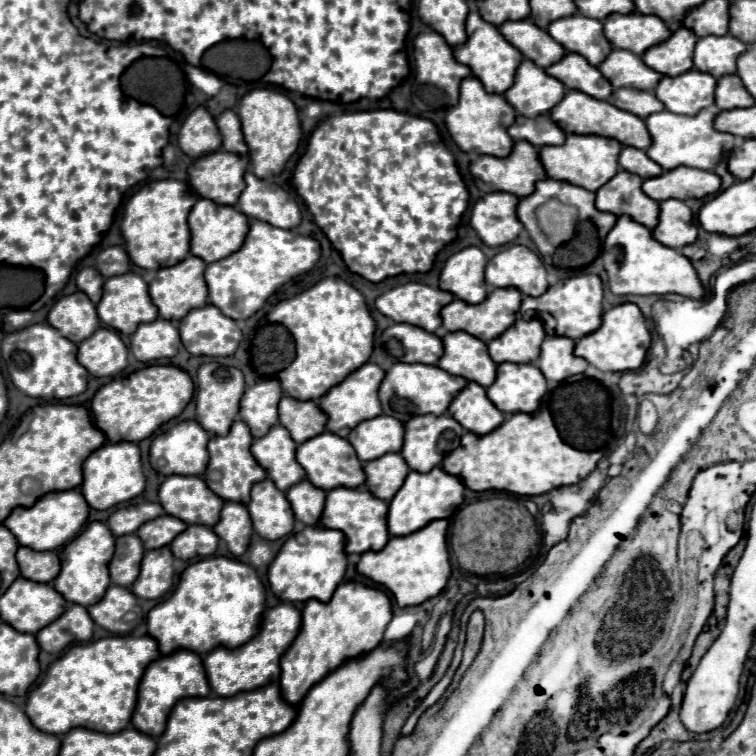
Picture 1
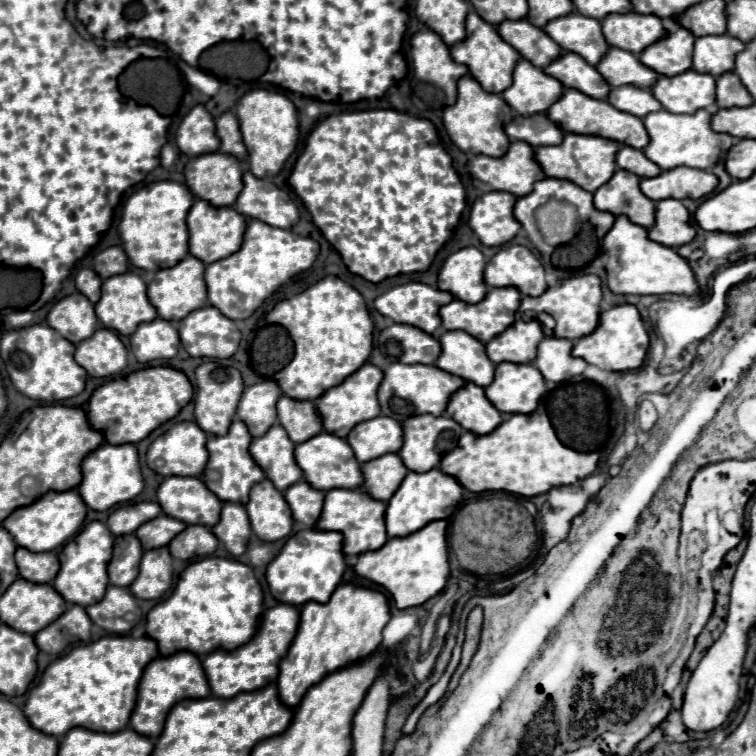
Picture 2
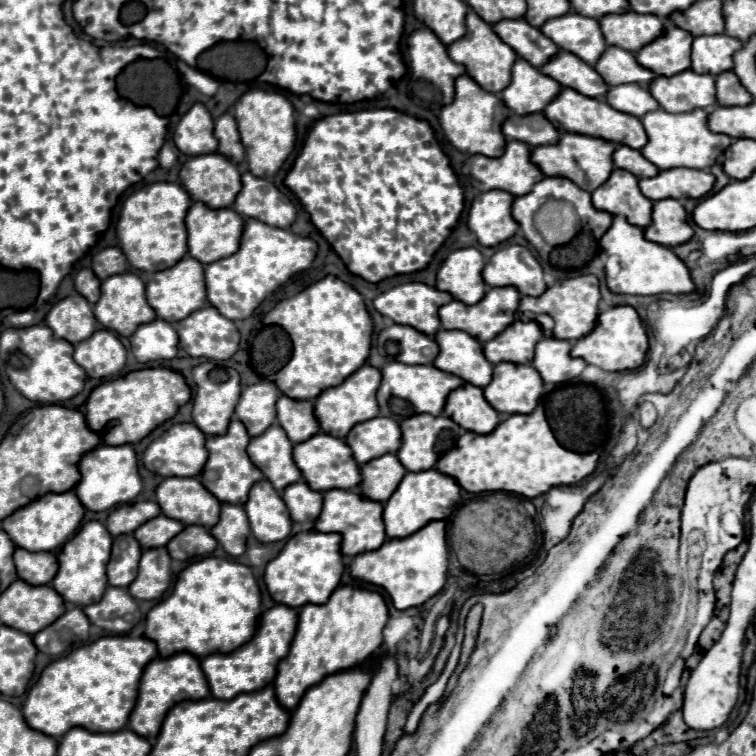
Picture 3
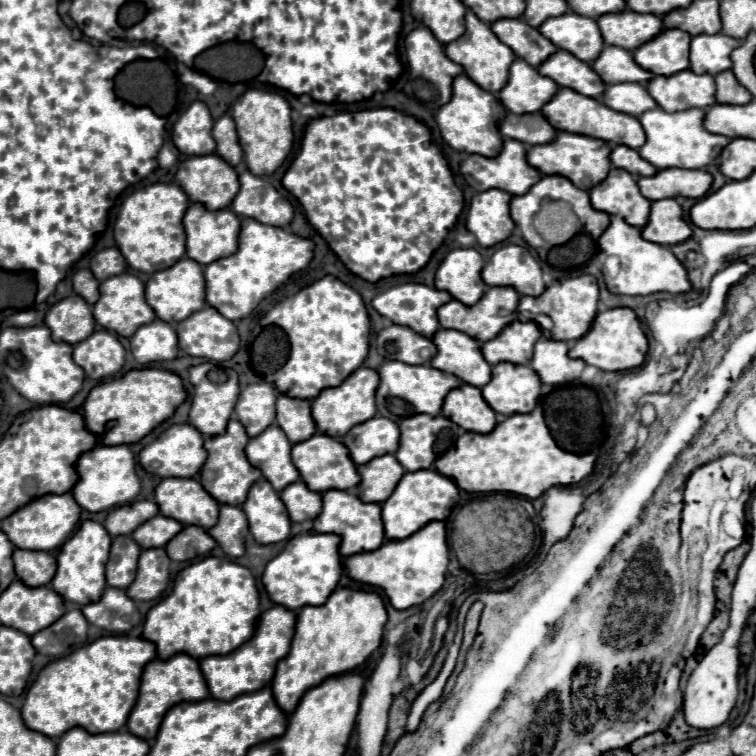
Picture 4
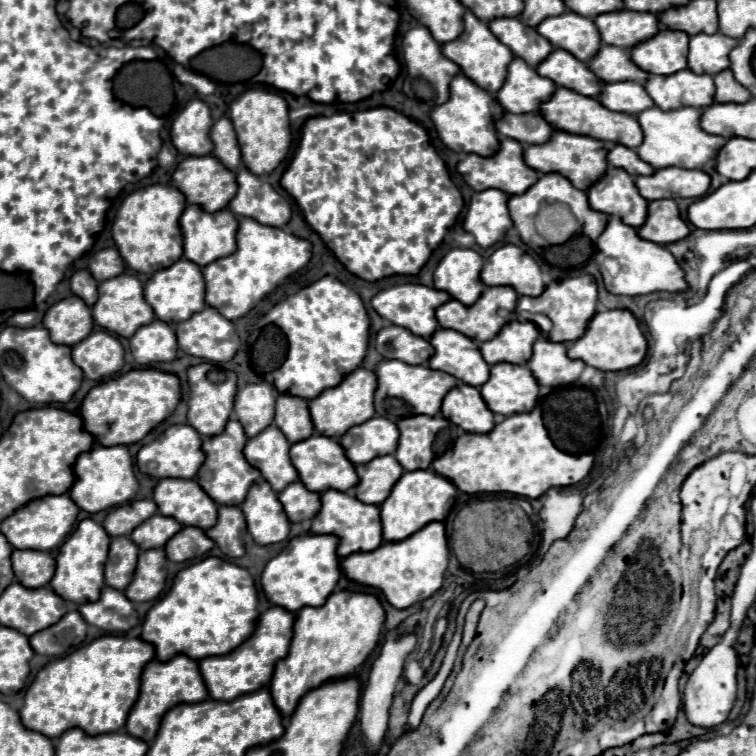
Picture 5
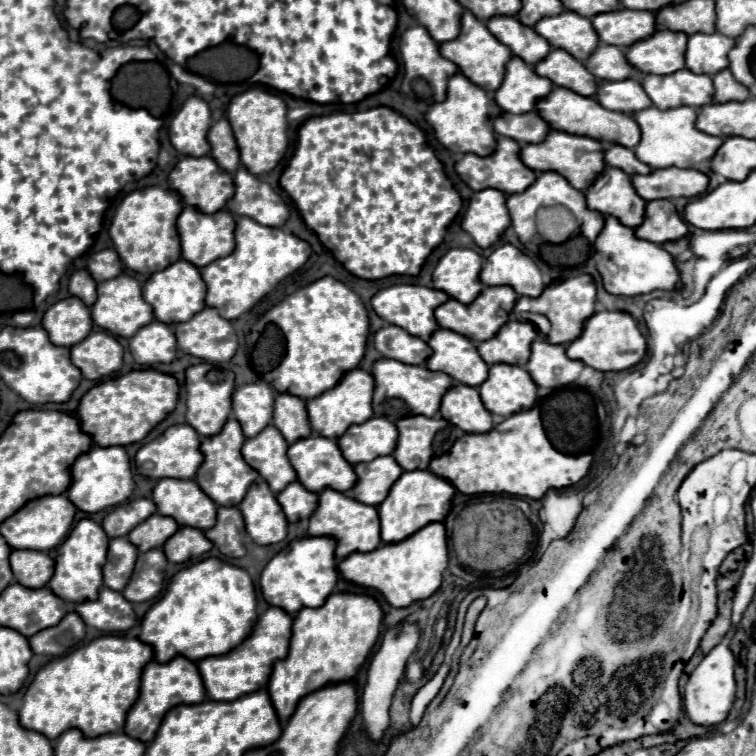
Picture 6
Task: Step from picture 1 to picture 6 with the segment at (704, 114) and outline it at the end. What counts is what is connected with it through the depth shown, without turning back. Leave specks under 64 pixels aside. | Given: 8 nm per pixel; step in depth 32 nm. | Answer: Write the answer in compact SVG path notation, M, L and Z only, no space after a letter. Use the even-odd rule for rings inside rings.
M650 106L646 110L636 112L634 120L642 130L642 140L634 148L634 154L638 156L638 160L642 160L654 170L670 168L670 166L694 168L696 164L710 160L724 140L718 136L710 136L706 132L700 132L696 128L696 116L698 116L698 110L690 106L680 106L672 110L660 110L656 106Z

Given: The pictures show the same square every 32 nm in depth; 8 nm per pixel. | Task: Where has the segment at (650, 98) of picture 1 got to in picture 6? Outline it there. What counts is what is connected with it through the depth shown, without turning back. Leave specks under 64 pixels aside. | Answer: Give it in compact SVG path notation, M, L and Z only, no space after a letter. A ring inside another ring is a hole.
M632 78L620 80L620 82L602 80L598 84L596 100L608 110L616 110L616 112L624 112L624 114L636 114L636 112L652 106L652 100L644 92L642 84Z

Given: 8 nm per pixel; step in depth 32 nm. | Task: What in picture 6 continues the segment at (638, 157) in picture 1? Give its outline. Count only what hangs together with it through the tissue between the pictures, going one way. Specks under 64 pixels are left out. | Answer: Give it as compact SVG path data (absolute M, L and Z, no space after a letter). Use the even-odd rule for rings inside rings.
M612 144L606 148L606 164L624 170L626 174L634 176L634 174L650 174L652 168L644 162L640 162L634 154L634 150L620 146L620 144Z

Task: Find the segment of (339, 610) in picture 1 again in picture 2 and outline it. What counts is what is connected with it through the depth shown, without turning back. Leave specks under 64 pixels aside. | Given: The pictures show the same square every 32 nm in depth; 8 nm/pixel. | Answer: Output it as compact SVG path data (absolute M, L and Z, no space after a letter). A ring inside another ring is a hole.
M340 584L326 604L306 602L300 616L298 634L280 660L278 692L286 706L296 708L310 686L318 684L324 676L370 656L382 642L382 630L390 620L388 598L378 592L356 584Z

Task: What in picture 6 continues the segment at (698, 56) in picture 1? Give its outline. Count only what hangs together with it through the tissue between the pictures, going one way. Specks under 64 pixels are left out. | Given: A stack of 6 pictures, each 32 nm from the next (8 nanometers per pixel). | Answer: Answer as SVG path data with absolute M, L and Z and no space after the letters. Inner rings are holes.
M720 32L690 36L686 50L686 68L694 74L714 76L728 66L728 52L732 50L732 44L736 44L736 40Z

